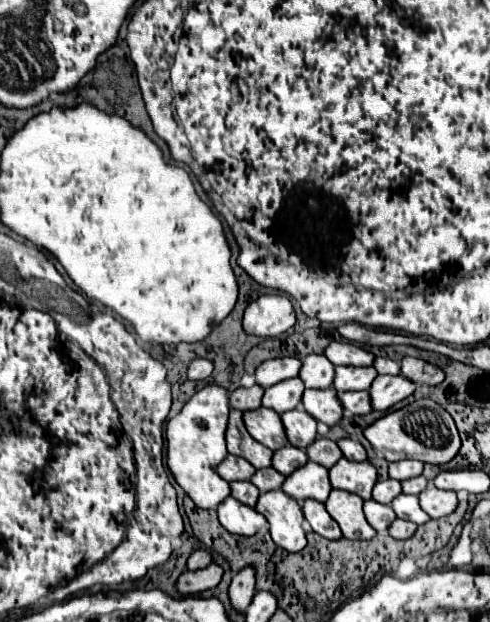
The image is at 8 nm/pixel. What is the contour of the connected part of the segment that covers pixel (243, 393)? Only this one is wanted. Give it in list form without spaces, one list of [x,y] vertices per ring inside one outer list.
[[[252,385],[250,389],[238,387],[234,393],[230,393],[230,407],[240,411],[258,409],[262,405],[262,395],[264,395],[264,389],[258,385]]]

